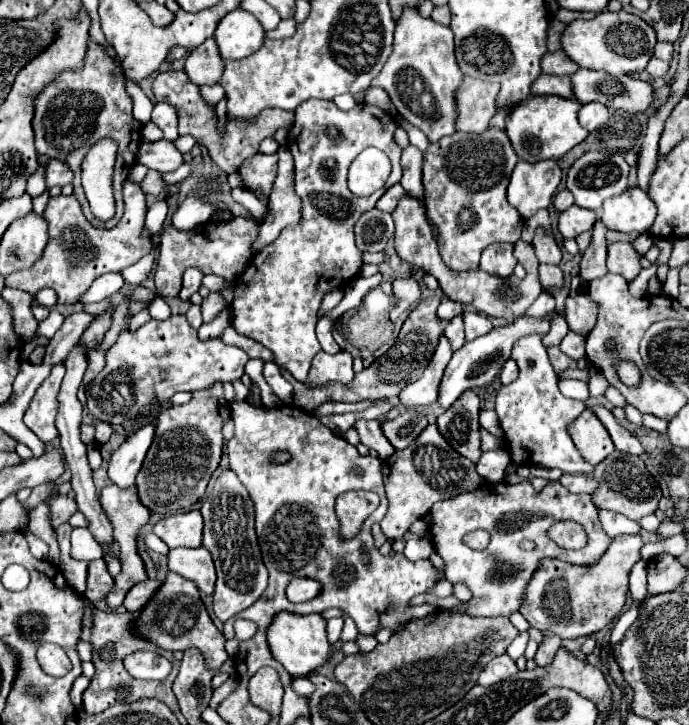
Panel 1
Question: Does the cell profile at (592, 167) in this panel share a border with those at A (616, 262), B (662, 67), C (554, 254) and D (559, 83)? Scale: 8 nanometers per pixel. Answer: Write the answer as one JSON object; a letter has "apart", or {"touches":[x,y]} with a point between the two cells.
{"A":"apart","B":"apart","C":"apart","D":"apart"}

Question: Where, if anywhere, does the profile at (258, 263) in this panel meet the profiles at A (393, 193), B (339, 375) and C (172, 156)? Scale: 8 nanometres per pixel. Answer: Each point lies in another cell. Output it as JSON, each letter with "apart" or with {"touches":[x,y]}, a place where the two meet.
{"A":{"touches":[384,191]},"B":{"touches":[310,366]},"C":"apart"}

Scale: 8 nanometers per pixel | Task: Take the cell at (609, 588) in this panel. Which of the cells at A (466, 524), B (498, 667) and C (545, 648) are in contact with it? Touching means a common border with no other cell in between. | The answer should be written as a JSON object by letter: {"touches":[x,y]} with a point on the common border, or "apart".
{"A":{"touches":[563,561]},"B":"apart","C":{"touches":[554,634]}}

